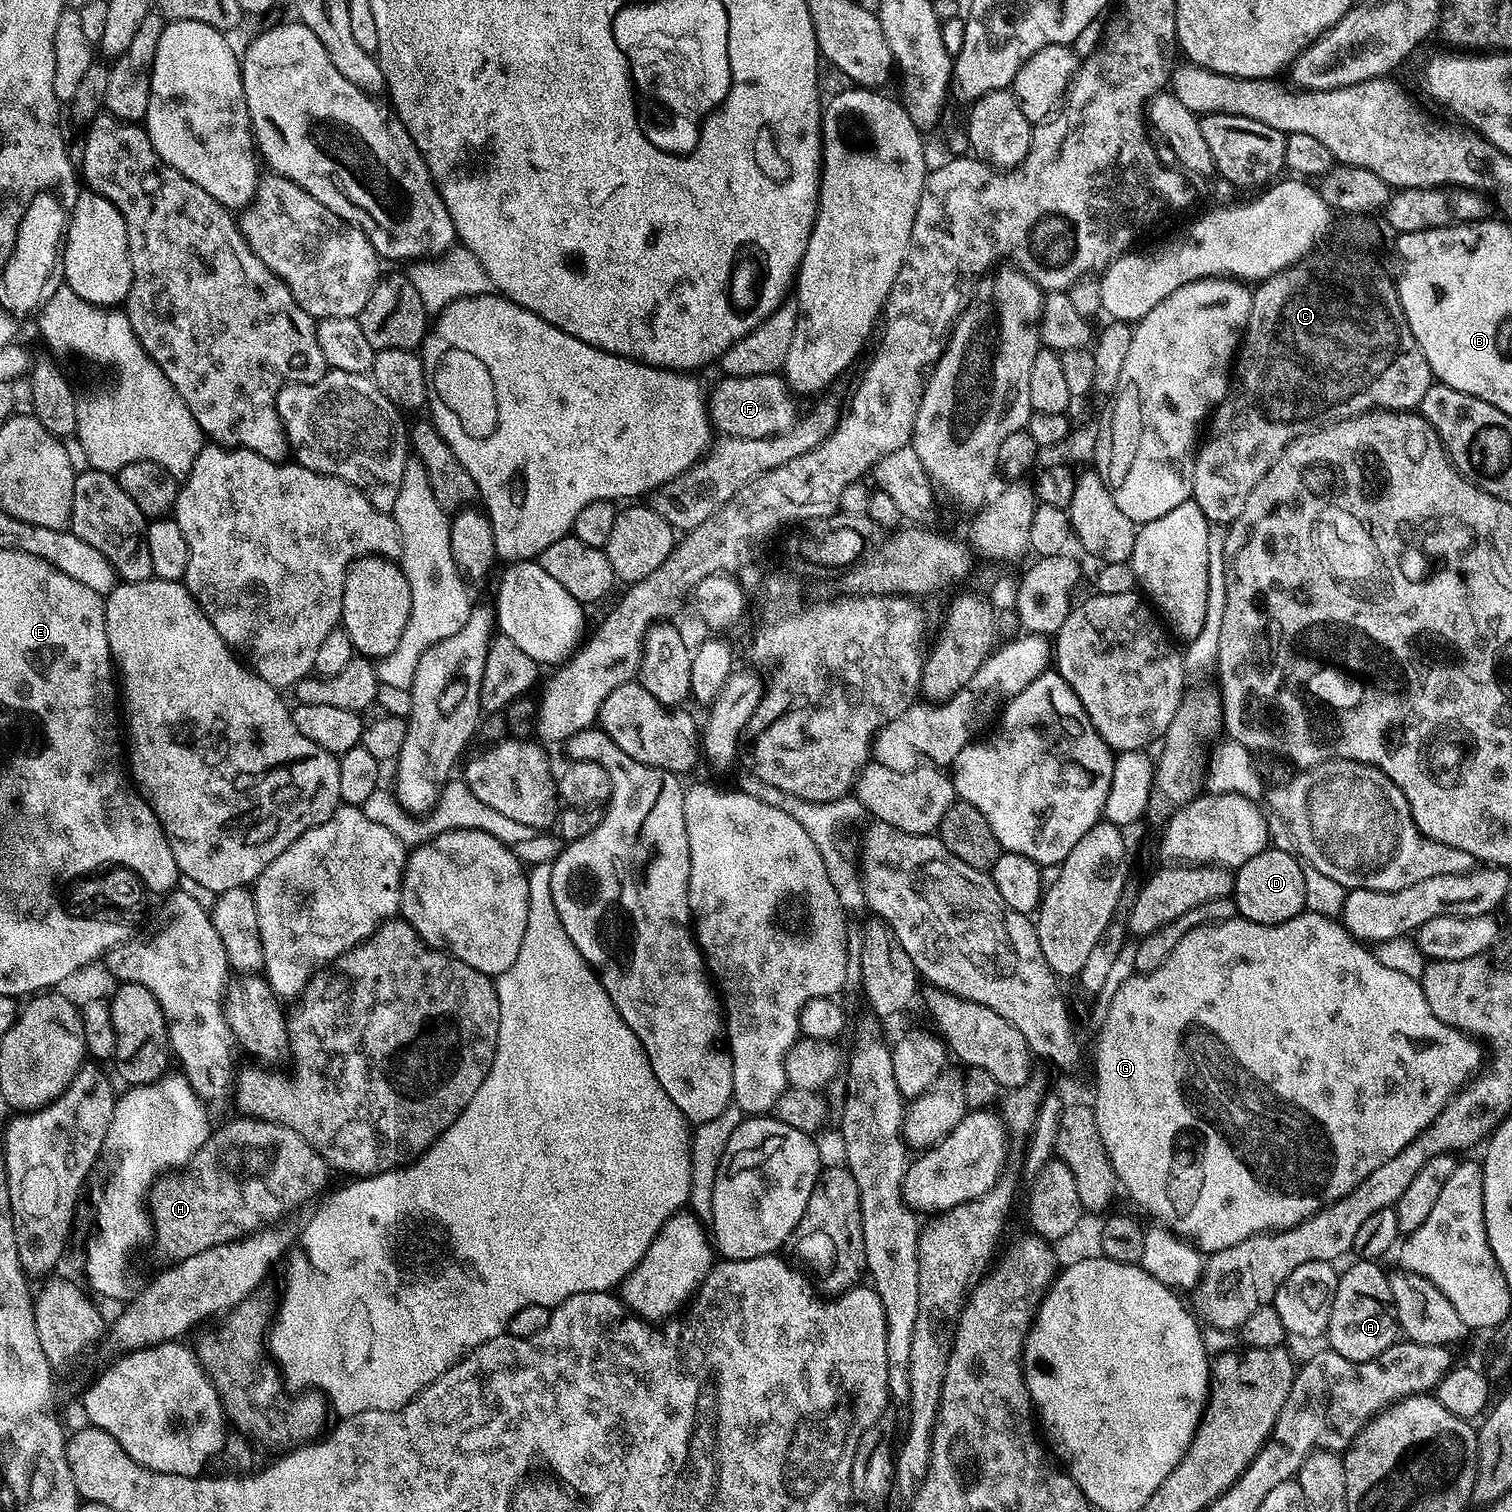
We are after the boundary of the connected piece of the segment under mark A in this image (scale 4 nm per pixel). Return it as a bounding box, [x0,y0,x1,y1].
[1326,1260,1398,1363]

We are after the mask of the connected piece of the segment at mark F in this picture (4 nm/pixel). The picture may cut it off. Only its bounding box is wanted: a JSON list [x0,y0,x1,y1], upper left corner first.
[706,375,794,438]

